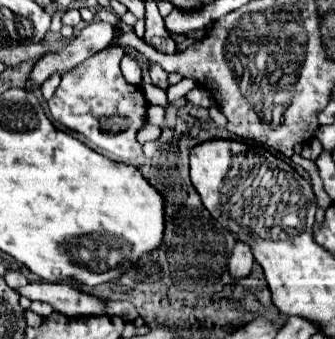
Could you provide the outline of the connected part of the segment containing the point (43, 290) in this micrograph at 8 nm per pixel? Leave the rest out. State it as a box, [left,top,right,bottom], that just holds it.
[19,283,105,317]

